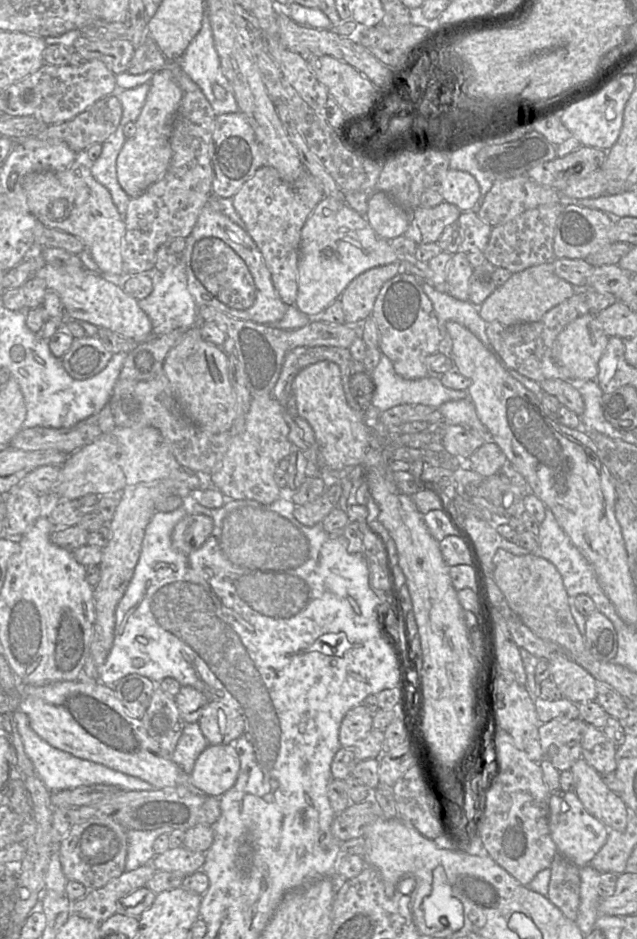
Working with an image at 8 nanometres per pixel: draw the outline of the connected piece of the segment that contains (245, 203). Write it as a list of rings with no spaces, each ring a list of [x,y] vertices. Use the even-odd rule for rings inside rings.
[[[267,165],[257,169],[232,197],[235,211],[262,254],[278,296],[287,306],[294,305],[297,294],[301,229],[323,197],[320,184],[309,173],[302,174],[293,182],[287,182],[274,167]]]

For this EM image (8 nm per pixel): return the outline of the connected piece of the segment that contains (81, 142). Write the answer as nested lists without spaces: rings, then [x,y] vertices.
[[[111,94],[89,106],[73,119],[48,125],[35,137],[38,140],[60,140],[77,154],[93,144],[102,144],[117,129],[122,108],[116,95]]]

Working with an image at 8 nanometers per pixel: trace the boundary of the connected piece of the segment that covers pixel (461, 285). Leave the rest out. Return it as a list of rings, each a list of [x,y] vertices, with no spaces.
[[[458,251],[452,255],[447,267],[445,290],[454,298],[468,301],[470,279],[473,273],[466,253]]]

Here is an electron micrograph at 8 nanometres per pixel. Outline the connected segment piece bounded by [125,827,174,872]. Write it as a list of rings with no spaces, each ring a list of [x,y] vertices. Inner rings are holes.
[[[170,827],[157,828],[155,830],[127,830],[127,857],[125,871],[132,871],[147,865],[154,858],[153,844],[156,838],[162,834],[170,834],[174,829]]]

